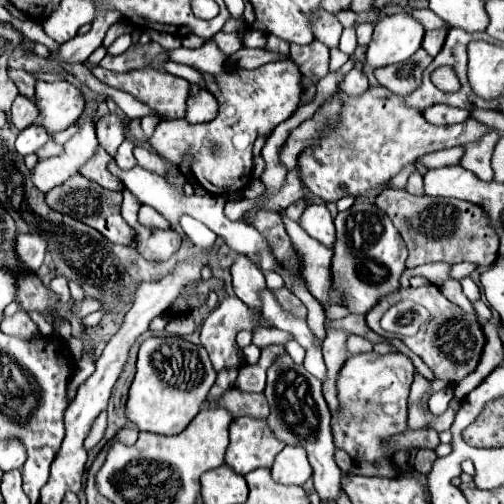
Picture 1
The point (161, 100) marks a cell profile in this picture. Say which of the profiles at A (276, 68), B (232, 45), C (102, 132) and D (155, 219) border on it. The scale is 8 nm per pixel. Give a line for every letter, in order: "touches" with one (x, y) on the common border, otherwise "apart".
A: touches (175, 118)
B: apart
C: apart
D: apart

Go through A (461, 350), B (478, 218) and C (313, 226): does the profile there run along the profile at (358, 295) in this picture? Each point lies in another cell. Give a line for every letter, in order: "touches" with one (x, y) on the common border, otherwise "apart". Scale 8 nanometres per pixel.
A: touches (436, 285)
B: touches (404, 241)
C: touches (335, 233)

